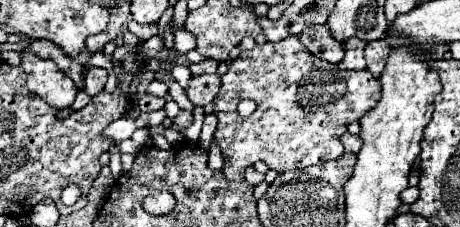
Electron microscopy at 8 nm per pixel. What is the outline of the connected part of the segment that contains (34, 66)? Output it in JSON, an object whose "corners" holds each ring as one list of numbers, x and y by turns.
{"corners":[[22,51,22,69,28,75,28,89,40,95,50,107,62,111,74,103,78,89,72,79,64,77,62,71,52,61,44,61,30,51]]}

